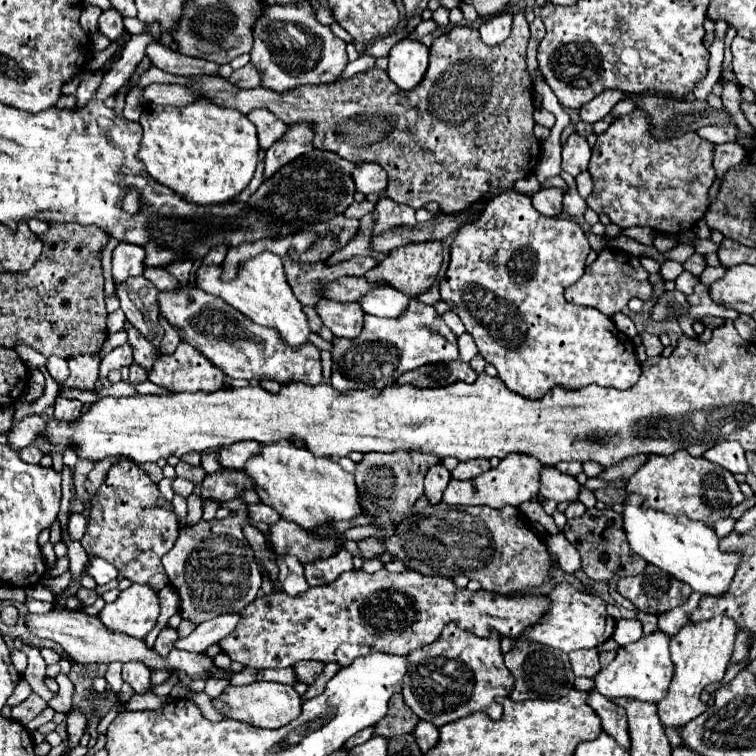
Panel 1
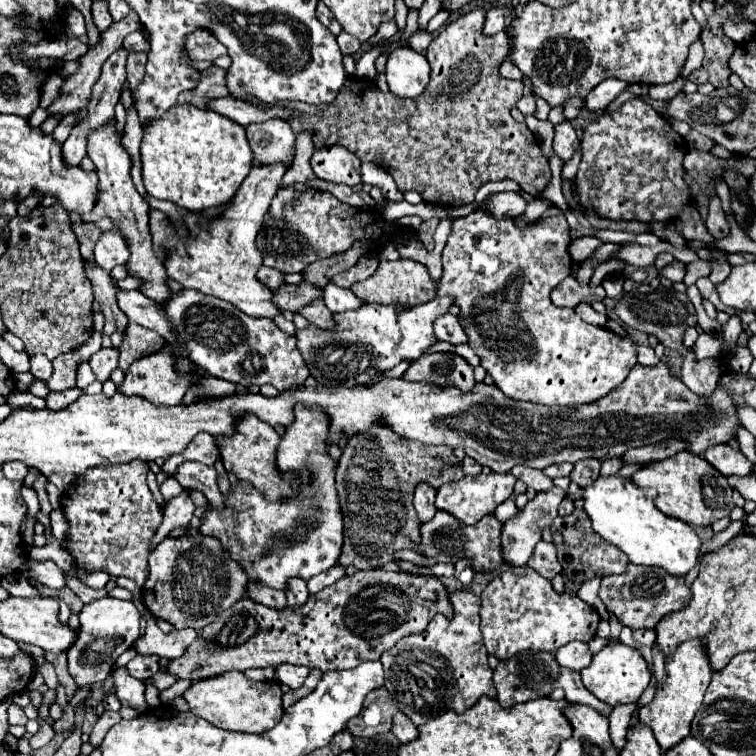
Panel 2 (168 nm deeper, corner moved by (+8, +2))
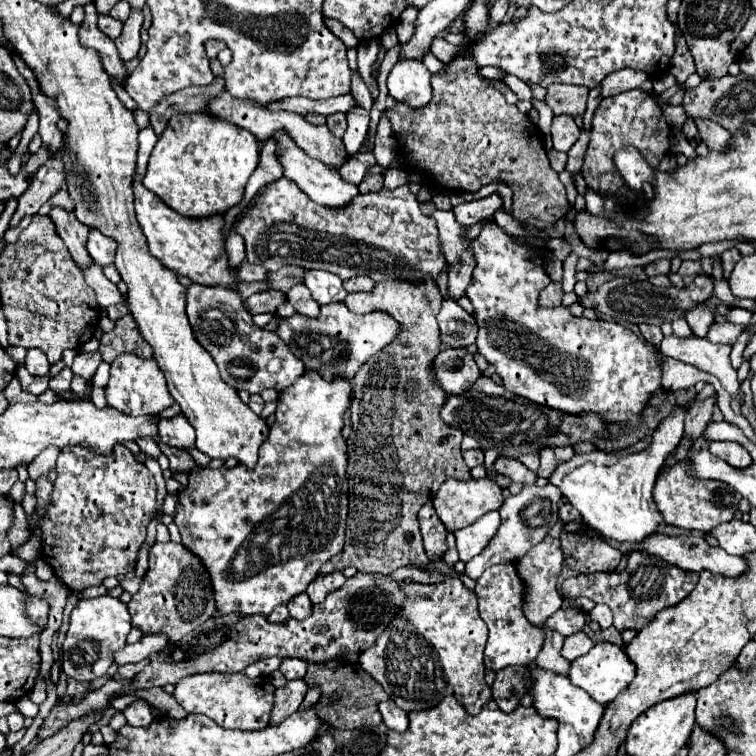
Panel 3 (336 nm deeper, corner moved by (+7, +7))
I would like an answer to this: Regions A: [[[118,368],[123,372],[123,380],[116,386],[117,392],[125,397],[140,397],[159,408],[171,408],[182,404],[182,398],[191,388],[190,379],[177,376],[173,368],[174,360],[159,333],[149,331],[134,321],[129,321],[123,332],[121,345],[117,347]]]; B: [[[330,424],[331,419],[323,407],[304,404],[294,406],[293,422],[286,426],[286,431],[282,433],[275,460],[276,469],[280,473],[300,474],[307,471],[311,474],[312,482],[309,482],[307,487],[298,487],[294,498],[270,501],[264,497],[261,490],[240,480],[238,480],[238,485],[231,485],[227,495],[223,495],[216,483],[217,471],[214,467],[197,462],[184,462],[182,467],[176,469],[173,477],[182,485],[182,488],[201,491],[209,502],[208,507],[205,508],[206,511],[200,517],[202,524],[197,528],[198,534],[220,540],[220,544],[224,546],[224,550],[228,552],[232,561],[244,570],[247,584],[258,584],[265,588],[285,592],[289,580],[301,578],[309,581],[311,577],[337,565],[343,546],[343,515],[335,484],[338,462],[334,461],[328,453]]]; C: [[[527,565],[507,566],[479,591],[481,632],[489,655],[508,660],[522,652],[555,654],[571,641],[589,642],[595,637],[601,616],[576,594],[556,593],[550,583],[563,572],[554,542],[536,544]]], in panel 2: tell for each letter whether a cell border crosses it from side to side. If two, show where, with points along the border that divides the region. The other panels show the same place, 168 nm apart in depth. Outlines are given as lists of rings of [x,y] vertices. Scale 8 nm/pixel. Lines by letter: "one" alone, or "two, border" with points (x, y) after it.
A: two, border (165, 345), (158, 351), (137, 358), (123, 372)
B: two, border (223, 495), (222, 507), (220, 509), (216, 509), (209, 504)
C: two, border (527, 563), (540, 575), (549, 580)

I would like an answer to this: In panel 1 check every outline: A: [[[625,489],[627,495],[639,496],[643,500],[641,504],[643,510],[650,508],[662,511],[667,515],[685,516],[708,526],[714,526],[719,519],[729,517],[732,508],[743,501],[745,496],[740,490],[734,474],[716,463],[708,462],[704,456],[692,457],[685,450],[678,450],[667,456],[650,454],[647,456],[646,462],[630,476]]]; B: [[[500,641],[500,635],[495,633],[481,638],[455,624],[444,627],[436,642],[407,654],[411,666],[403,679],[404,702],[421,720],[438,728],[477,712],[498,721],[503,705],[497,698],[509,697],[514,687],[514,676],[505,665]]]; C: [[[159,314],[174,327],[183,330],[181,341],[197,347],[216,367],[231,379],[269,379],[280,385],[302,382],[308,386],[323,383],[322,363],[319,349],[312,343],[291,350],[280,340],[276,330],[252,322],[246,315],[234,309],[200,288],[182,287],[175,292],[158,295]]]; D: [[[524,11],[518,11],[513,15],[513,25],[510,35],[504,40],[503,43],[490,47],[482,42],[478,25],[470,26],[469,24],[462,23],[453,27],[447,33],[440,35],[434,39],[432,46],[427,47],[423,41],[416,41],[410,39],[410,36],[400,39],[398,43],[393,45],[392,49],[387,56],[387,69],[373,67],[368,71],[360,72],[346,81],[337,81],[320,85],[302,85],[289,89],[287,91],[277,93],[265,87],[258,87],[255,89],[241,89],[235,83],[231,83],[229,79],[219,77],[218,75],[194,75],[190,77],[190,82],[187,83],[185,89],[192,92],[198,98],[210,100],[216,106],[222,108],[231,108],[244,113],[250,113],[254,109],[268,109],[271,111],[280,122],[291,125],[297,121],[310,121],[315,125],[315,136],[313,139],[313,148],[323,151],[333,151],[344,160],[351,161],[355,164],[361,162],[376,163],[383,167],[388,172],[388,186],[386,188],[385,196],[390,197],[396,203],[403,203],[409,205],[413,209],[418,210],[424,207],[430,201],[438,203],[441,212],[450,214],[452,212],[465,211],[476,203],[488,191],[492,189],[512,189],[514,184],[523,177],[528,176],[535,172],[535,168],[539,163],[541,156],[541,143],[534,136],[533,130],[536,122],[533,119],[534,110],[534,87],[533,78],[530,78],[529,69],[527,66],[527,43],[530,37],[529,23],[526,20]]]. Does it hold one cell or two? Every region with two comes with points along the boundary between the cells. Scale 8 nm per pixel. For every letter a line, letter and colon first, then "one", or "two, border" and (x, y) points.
A: one
B: one
C: one
D: two, border (429, 48), (424, 74), (411, 89), (400, 88), (387, 76), (385, 69)

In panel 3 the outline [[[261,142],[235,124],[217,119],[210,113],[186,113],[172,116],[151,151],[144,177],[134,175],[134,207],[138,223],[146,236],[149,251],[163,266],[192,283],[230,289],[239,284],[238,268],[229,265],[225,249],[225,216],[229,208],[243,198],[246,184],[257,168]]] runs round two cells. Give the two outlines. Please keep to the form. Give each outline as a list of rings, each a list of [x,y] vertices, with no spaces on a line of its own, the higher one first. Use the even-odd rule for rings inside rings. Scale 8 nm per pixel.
[[[181,112],[168,120],[163,133],[158,137],[148,160],[146,174],[142,177],[142,184],[183,216],[203,218],[224,214],[242,201],[246,184],[258,166],[260,147],[261,142],[253,134],[227,120],[217,119],[210,113]]]
[[[134,175],[134,207],[138,223],[146,236],[149,251],[159,259],[163,266],[173,270],[178,276],[189,278],[192,283],[204,286],[219,286],[230,289],[239,284],[238,268],[229,265],[229,256],[225,249],[224,214],[190,218],[173,211],[159,196],[147,190],[142,177]]]

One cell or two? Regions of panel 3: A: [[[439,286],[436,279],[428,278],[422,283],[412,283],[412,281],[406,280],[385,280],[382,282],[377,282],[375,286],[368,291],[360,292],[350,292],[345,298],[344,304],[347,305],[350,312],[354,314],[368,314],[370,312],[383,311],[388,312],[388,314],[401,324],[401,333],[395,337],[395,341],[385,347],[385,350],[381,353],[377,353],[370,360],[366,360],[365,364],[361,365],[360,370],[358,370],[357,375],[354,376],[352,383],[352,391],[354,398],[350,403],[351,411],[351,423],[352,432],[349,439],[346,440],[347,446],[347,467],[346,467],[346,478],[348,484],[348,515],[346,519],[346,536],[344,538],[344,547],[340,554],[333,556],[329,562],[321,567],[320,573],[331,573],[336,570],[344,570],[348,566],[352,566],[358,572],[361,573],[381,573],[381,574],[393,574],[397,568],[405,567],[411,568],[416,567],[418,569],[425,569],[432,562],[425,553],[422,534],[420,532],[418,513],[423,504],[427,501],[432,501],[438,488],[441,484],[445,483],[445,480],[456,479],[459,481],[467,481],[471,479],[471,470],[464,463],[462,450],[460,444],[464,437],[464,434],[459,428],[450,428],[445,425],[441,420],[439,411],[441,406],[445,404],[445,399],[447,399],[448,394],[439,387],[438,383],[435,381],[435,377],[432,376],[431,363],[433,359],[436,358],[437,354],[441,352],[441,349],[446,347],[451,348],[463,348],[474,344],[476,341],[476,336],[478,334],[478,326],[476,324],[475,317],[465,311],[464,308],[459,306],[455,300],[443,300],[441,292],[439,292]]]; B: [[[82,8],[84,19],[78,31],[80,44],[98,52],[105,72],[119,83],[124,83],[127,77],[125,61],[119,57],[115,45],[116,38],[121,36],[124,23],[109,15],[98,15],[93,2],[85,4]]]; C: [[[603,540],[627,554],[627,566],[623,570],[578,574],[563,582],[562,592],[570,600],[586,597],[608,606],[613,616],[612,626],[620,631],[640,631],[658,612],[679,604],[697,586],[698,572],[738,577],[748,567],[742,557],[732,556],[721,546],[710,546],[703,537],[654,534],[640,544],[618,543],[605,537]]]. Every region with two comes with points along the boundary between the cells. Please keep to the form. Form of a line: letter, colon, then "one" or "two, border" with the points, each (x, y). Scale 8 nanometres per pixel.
A: two, border (443, 300), (435, 316), (443, 347)
B: two, border (98, 15), (97, 26), (114, 41)
C: two, border (627, 554), (632, 549), (642, 549), (659, 555), (675, 566), (697, 573)

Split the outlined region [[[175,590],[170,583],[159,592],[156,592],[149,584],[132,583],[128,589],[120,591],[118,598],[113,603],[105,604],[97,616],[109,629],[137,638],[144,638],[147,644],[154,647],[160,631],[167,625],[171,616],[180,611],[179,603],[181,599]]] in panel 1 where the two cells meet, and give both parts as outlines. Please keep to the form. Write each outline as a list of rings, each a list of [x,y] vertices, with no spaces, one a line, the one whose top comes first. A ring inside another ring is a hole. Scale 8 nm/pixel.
[[[132,583],[113,603],[105,604],[97,616],[109,629],[145,638],[154,629],[160,608],[160,597],[153,587]]]
[[[168,583],[165,585],[161,591],[158,592],[158,597],[160,597],[160,615],[158,619],[156,619],[156,625],[154,629],[144,638],[147,644],[150,644],[154,647],[154,643],[156,641],[157,636],[160,631],[167,625],[168,620],[180,611],[180,596],[178,592],[173,589],[172,585]]]

